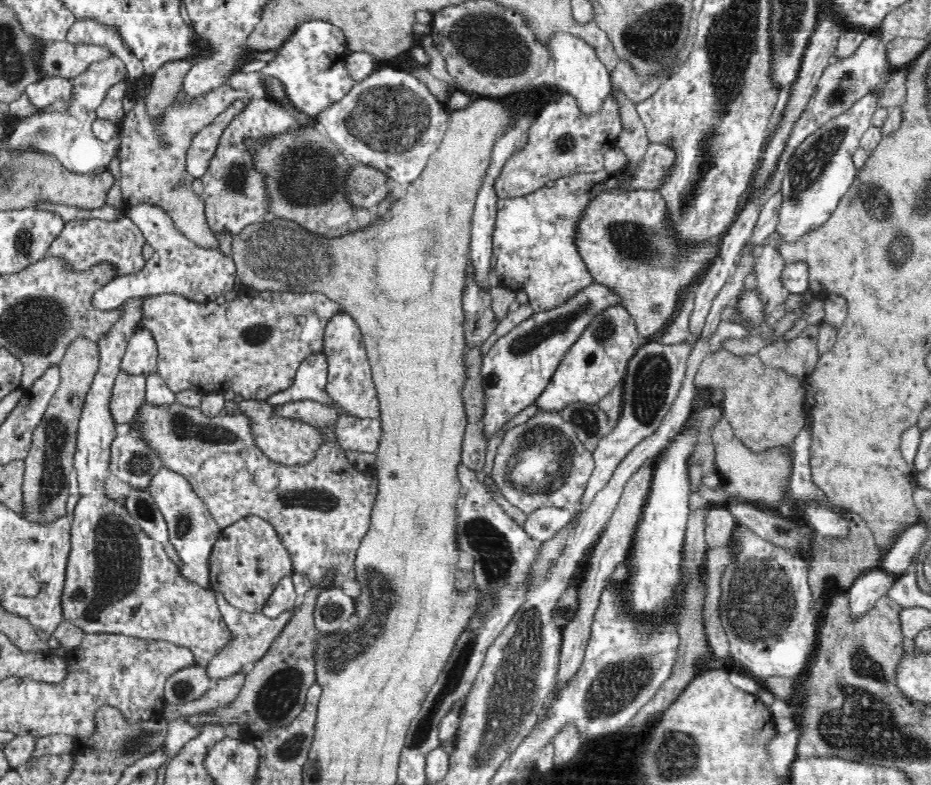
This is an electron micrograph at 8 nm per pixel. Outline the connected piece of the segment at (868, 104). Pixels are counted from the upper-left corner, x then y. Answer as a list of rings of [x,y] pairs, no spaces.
[[[873,87],[848,110],[806,137],[784,165],[780,178],[782,205],[778,222],[785,236],[781,242],[795,241],[804,231],[822,226],[836,210],[838,202],[854,182],[857,170],[850,150],[857,149],[862,135],[870,128],[878,106],[875,98],[879,90]]]

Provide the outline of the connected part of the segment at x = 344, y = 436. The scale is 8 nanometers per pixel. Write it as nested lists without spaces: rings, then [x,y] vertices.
[[[337,408],[335,433],[337,442],[354,450],[375,453],[381,438],[381,422],[379,419],[362,418]]]

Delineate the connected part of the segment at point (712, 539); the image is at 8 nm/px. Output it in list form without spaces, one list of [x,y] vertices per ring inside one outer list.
[[[712,504],[712,507],[708,507],[704,525],[708,548],[729,544],[737,524],[732,513],[725,506]]]

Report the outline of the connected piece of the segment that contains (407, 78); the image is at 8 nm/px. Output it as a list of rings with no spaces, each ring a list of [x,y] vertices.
[[[379,62],[370,74],[352,83],[337,101],[332,101],[320,109],[315,116],[315,121],[328,138],[341,146],[350,162],[372,164],[372,168],[376,166],[388,172],[394,180],[410,184],[422,174],[430,155],[442,142],[447,132],[449,118],[450,110],[436,100],[436,96],[420,79],[388,62]]]

